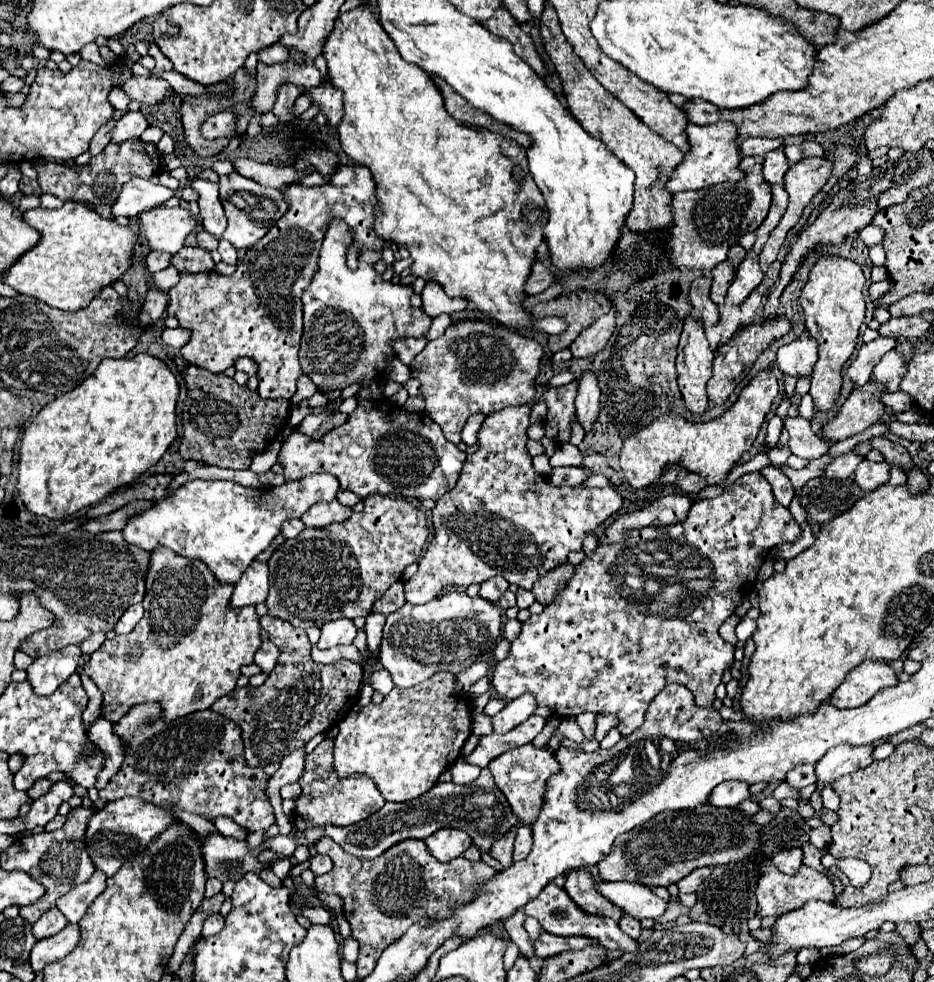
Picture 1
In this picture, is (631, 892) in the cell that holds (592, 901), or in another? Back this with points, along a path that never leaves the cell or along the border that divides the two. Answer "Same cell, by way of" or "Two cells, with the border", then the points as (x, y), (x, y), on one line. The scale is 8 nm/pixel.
Two cells, with the border (597, 883), (595, 889), (602, 896), (604, 896), (606, 900), (609, 900), (614, 906), (617, 906), (618, 908), (620, 908), (622, 912), (625, 913)

